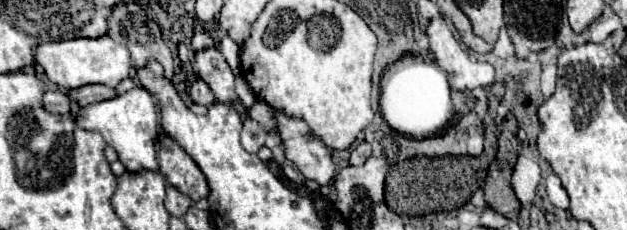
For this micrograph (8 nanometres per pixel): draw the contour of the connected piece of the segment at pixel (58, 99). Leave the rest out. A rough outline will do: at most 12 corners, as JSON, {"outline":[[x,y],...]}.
{"outline":[[61,90],[43,92],[43,108],[51,114],[71,110],[71,100]]}

